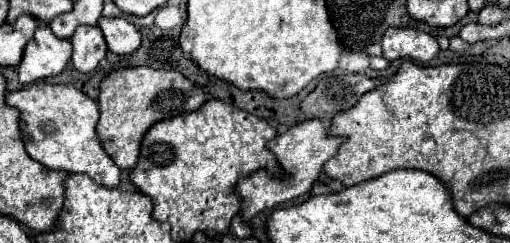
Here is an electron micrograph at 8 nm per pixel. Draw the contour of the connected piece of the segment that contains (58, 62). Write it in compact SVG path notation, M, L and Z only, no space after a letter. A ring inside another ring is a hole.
M48 25L34 31L34 37L26 43L22 61L18 65L20 83L28 85L52 75L62 73L70 61L72 45L68 39L58 39Z

